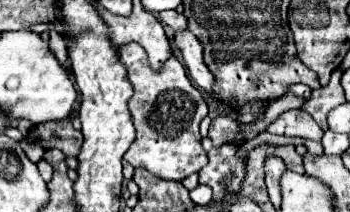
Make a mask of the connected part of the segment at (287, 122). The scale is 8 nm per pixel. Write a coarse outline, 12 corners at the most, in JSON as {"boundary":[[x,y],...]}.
{"boundary":[[305,110],[283,112],[266,131],[317,140],[319,124]]}

